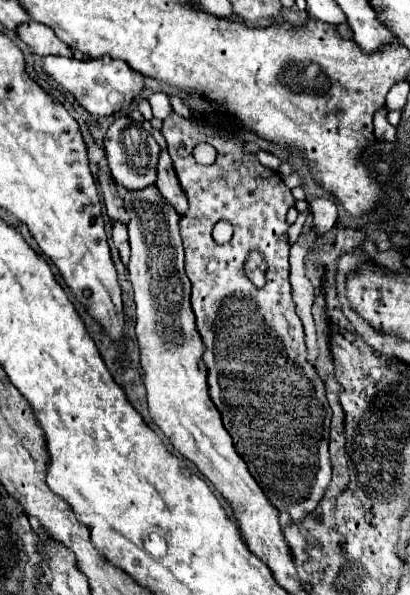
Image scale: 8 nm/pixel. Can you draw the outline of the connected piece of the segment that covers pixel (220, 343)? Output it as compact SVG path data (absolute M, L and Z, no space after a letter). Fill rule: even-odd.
M207 100L207 104L211 106L211 112L193 114L193 118L183 118L177 112L171 112L163 120L161 134L167 140L173 168L189 200L189 210L181 216L179 226L185 248L185 270L193 286L191 306L197 318L197 330L205 344L203 362L209 372L209 394L223 416L223 424L231 434L239 456L245 460L261 488L265 488L273 506L277 506L279 512L287 512L293 520L301 520L319 504L331 480L331 460L327 450L331 408L325 398L325 382L307 360L305 332L295 312L289 282L289 224L285 216L295 204L295 198L275 170L265 168L255 154L243 150L245 138L237 130L241 124L225 112L225 106L221 108L221 104L215 104L213 100ZM199 142L207 142L217 150L215 164L201 166L195 162L193 148ZM219 220L231 222L235 230L231 242L223 246L215 244L211 238L211 230ZM253 250L259 250L267 262L267 282L263 288L257 288L245 274L245 260Z

